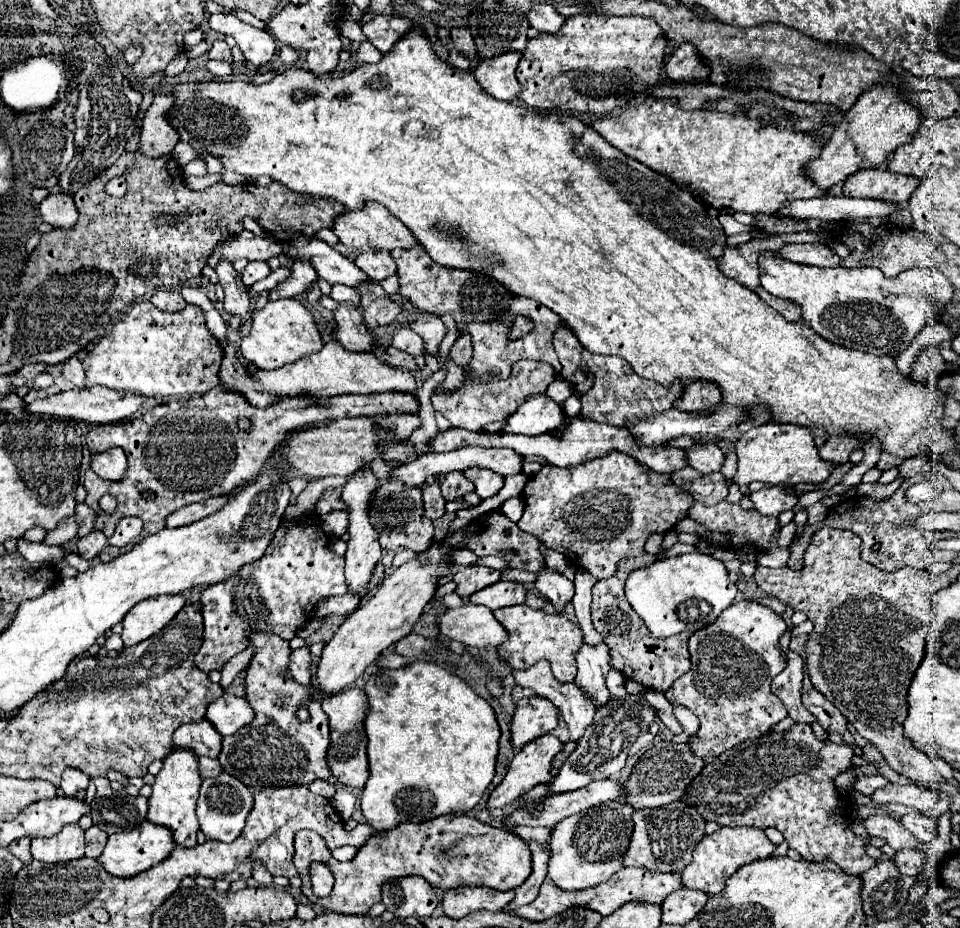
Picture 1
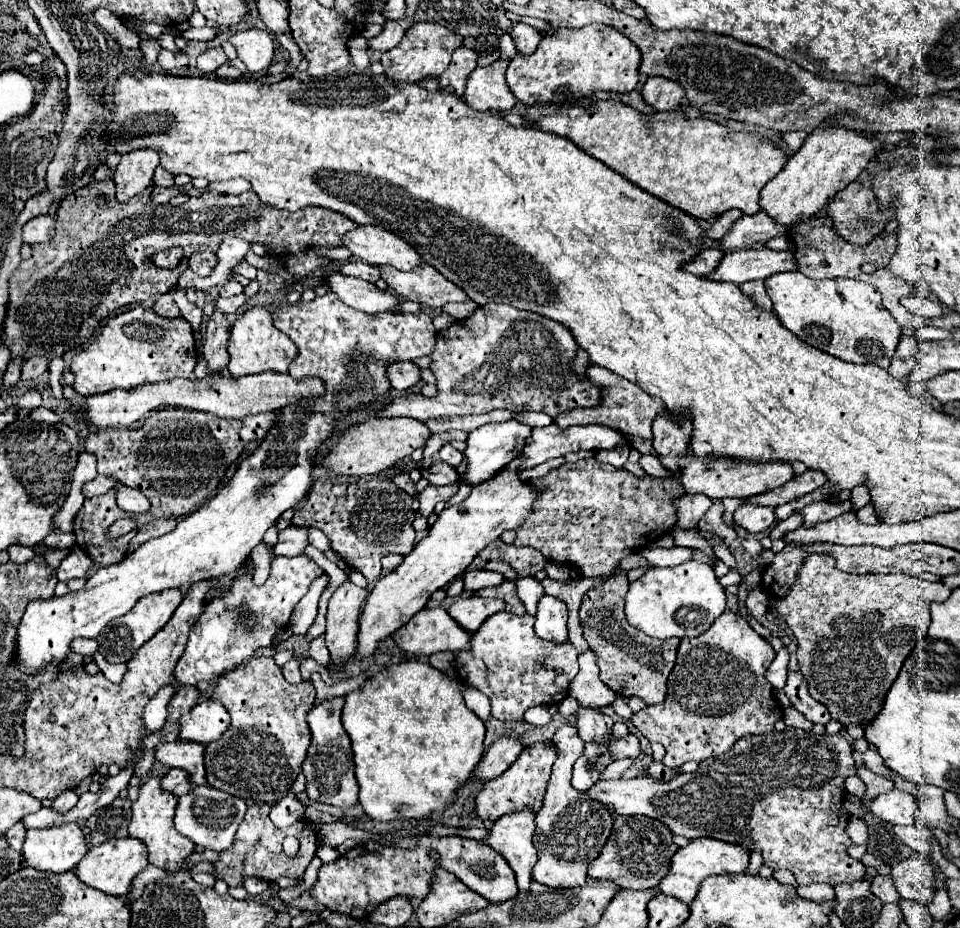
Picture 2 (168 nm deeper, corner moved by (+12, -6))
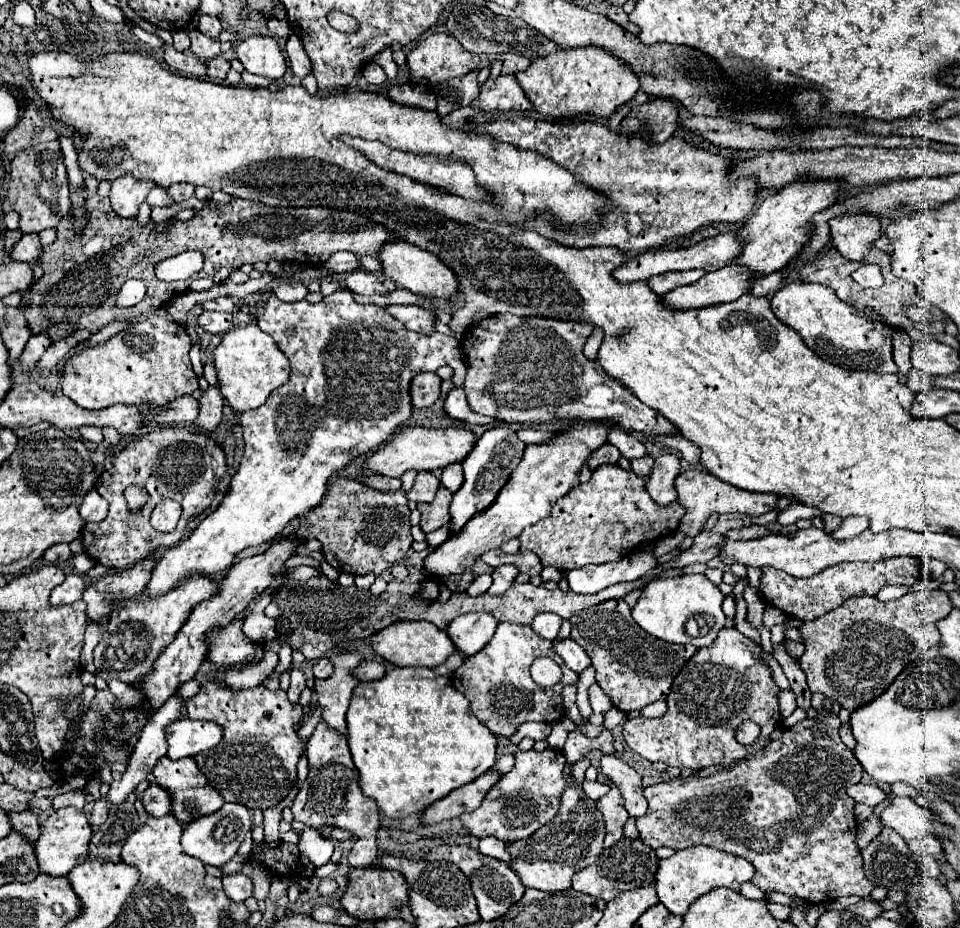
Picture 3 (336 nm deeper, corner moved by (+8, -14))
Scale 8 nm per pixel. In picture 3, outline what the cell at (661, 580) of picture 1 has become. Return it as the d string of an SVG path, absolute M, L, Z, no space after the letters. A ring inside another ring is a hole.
M682 574L676 578L656 578L642 588L642 594L632 608L632 618L636 624L646 630L648 634L672 642L672 644L694 644L694 646L708 646L714 642L716 634L724 628L726 616L722 612L722 594L716 584L712 584L704 574ZM694 618L698 622L700 634L694 638L690 636L684 626Z

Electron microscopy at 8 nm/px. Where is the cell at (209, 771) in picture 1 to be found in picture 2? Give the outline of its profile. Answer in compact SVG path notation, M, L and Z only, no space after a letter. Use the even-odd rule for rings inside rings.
M170 768L162 780L162 788L176 794L176 796L184 796L190 792L190 778L188 778L188 772L186 770L180 770L180 768Z

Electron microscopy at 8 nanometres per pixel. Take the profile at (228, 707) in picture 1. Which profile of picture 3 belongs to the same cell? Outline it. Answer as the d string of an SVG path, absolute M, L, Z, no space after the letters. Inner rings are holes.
M180 718L166 726L166 740L166 756L170 760L180 760L186 756L196 756L202 750L214 748L222 740L222 728L214 722Z

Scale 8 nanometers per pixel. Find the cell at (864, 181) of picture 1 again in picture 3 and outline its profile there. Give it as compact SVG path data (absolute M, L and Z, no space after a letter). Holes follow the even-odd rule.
M848 214L830 220L832 246L848 260L860 262L872 250L880 232L880 220L872 214Z

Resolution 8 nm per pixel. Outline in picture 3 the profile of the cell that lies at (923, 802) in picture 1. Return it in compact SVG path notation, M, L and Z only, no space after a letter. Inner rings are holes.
M894 798L880 814L882 826L898 832L904 840L920 838L930 830L930 814L912 798Z

